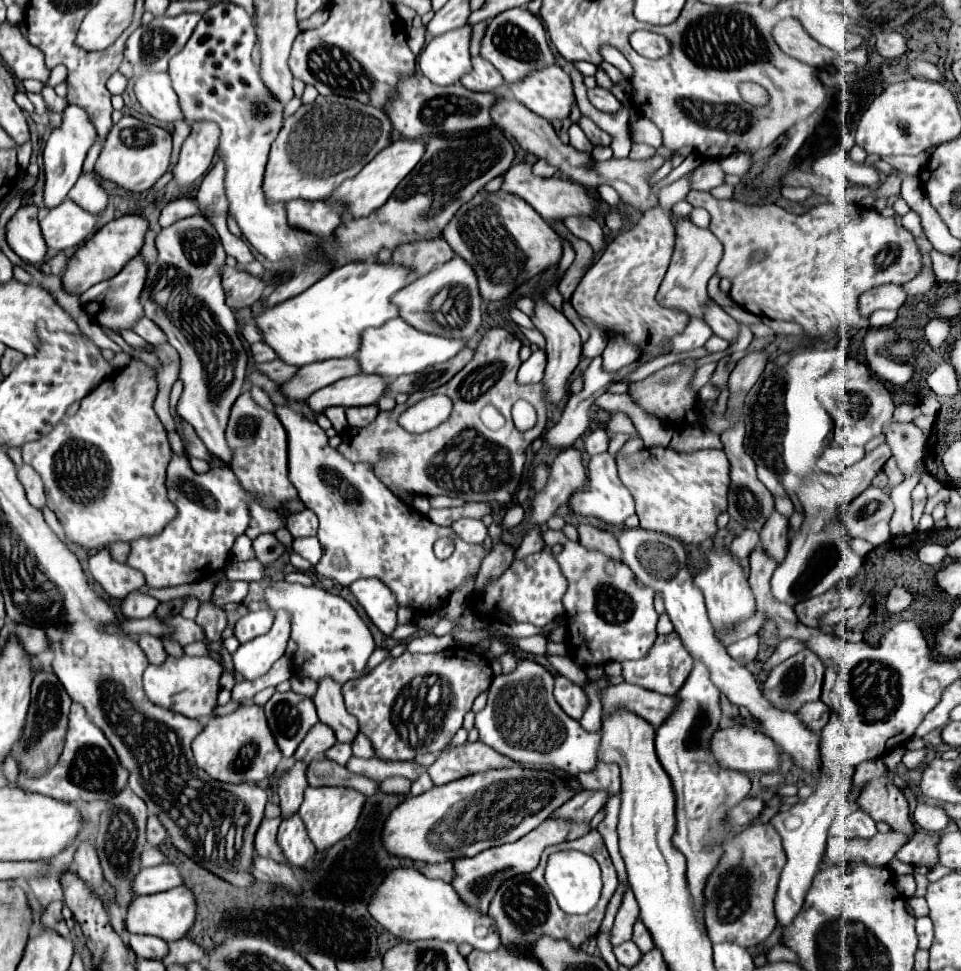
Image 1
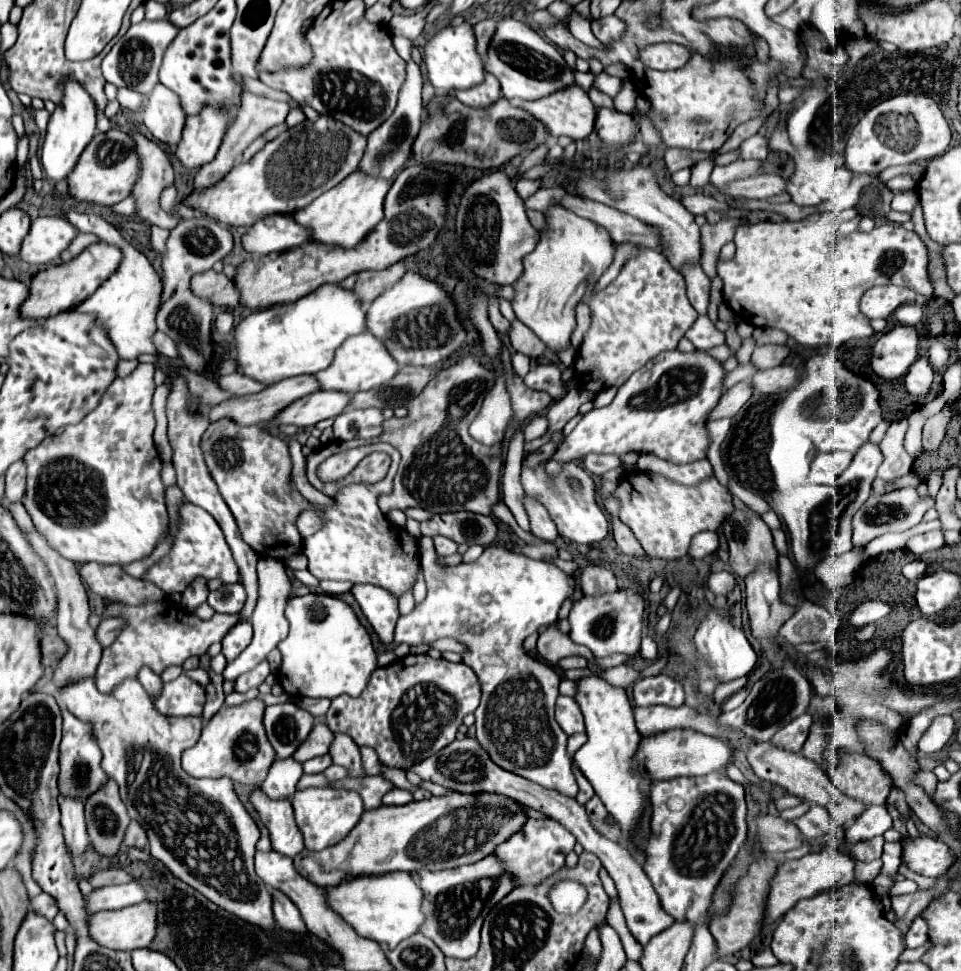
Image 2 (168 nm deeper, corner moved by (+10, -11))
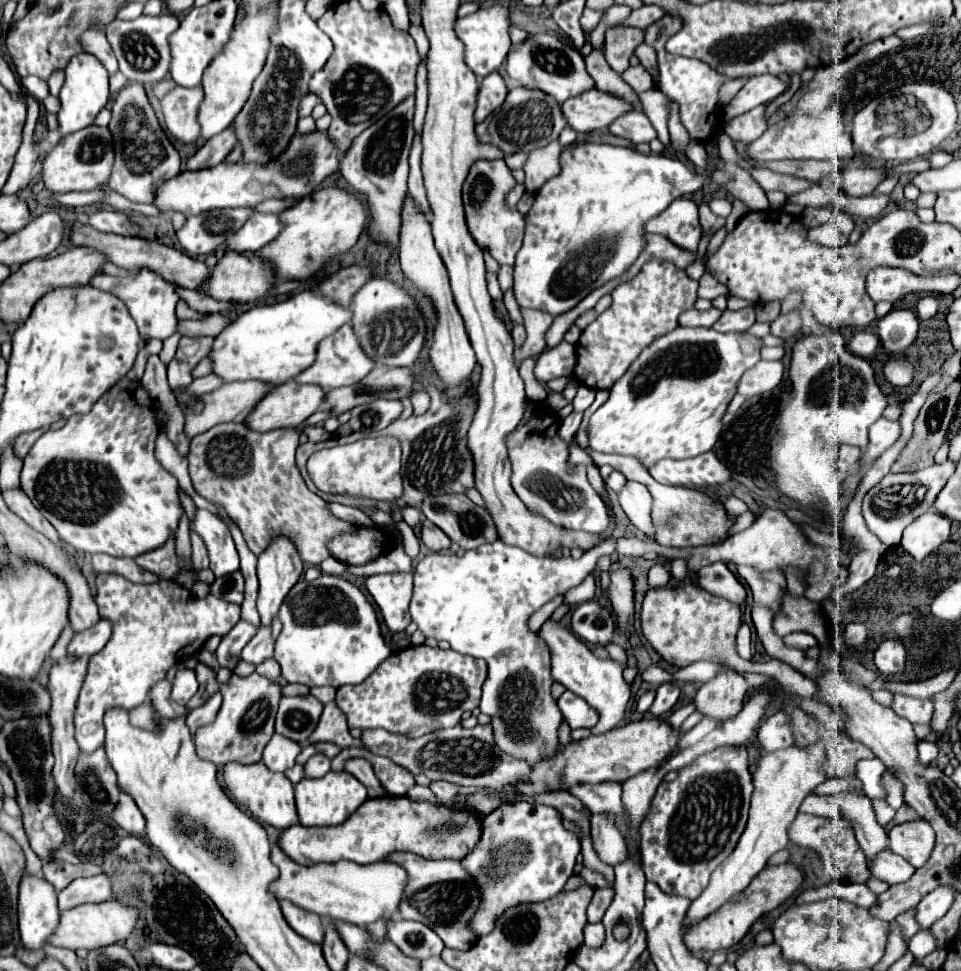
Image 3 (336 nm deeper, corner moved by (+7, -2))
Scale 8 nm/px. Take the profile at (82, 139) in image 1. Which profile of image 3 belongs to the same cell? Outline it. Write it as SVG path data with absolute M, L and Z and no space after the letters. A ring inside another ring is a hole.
M81 53L75 55L69 65L65 67L65 85L59 93L61 99L61 111L59 111L59 135L65 137L73 131L79 131L83 127L93 125L95 115L107 105L109 101L109 73L103 67L103 63L91 55L91 53Z

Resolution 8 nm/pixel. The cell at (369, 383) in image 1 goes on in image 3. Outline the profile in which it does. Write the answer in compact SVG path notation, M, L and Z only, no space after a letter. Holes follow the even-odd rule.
M295 381L273 387L249 413L245 425L253 431L269 431L283 427L299 427L313 415L325 399L325 391L317 385L297 385Z

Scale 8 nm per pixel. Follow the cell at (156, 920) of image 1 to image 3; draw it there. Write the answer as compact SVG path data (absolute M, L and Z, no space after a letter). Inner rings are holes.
M103 901L103 903L85 903L85 905L77 905L69 911L61 911L59 917L59 925L55 929L55 933L49 937L49 943L55 947L65 947L71 951L77 949L97 949L97 947L105 947L105 945L113 945L117 941L127 939L137 923L139 917L139 909L137 907L127 907L121 905L119 901Z

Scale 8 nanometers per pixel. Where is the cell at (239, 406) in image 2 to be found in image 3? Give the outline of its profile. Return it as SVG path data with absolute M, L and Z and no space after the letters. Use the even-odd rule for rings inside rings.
M235 381L235 383L227 383L219 389L215 389L211 393L201 395L199 401L203 403L203 409L199 413L195 413L191 407L181 407L183 415L185 415L185 435L189 439L193 439L195 435L205 433L219 423L227 423L227 421L243 423L243 419L251 413L251 409L257 405L257 401L269 393L269 389L273 389L273 385L265 385L261 381Z

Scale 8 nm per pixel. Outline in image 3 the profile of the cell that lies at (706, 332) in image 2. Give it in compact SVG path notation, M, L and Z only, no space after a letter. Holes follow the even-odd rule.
M747 307L741 311L725 311L721 319L713 325L719 331L747 331L755 323L755 309Z

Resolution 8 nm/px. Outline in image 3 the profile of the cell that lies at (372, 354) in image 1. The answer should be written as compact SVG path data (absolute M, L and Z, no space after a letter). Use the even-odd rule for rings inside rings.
M341 325L333 335L325 337L319 345L317 345L317 357L313 361L313 365L309 365L305 371L301 371L301 375L295 377L297 383L309 383L309 385L319 385L325 391L329 389L337 389L337 387L345 387L345 385L355 385L359 383L373 367L375 363L361 351L361 347L357 347L357 337L353 337L353 331L349 325Z

